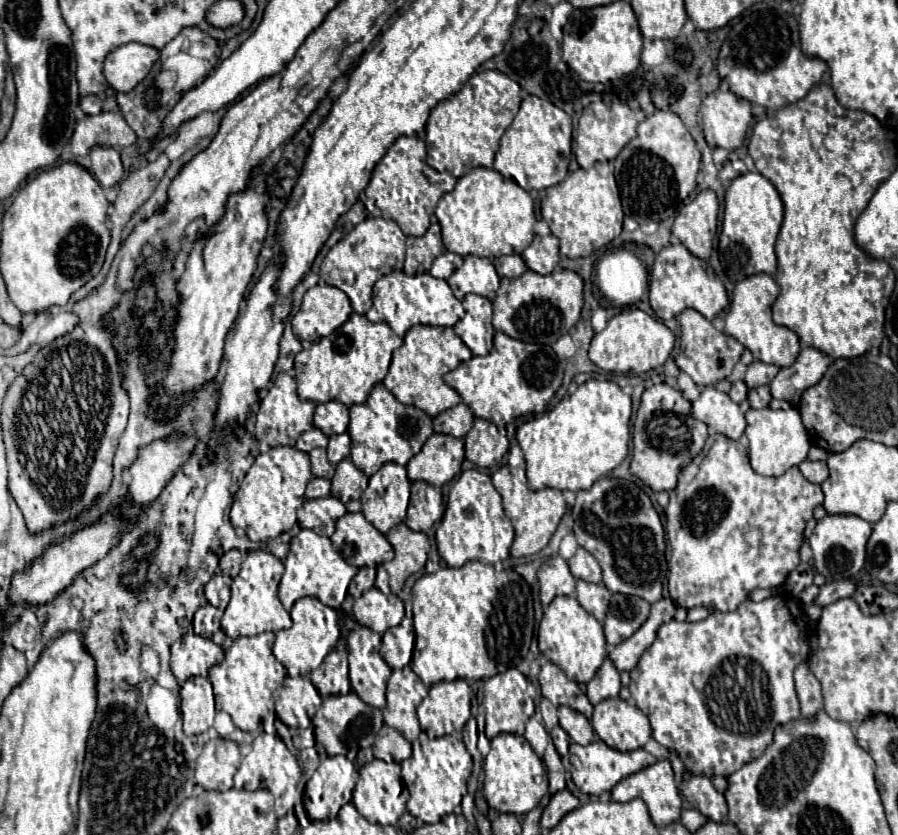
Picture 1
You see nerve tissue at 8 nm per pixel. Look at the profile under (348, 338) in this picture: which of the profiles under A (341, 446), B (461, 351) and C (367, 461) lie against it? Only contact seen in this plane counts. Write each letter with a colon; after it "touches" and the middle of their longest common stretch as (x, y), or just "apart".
A: apart
B: touches (390, 359)
C: touches (367, 397)

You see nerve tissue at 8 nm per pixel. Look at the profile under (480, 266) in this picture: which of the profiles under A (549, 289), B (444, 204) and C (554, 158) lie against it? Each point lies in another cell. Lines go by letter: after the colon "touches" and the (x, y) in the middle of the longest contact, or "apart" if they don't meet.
A: touches (497, 289)
B: touches (478, 256)
C: apart

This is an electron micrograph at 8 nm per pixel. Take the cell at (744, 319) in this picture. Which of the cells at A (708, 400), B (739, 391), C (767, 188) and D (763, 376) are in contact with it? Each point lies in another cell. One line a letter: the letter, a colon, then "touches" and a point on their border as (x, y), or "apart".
A: apart
B: apart
C: touches (755, 274)
D: touches (767, 362)

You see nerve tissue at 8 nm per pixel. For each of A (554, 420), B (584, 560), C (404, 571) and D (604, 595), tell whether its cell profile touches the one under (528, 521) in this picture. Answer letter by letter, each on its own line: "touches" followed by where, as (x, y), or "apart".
A: touches (526, 474)
B: apart
C: apart
D: apart

